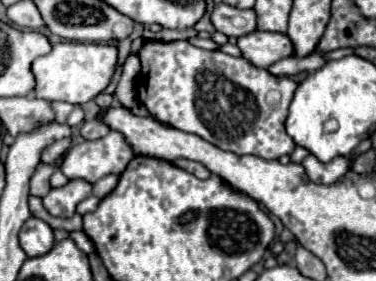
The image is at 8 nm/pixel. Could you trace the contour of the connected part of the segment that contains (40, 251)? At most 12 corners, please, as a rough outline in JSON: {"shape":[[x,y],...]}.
{"shape":[[29,217],[19,231],[27,257],[53,249],[53,229]]}

